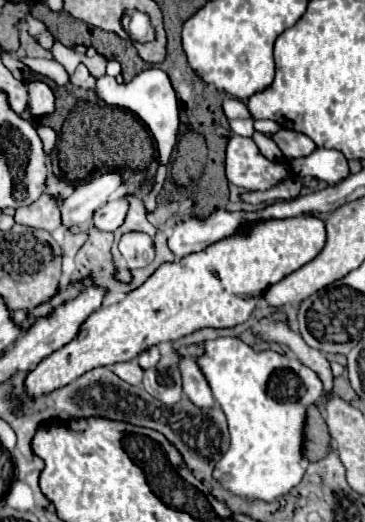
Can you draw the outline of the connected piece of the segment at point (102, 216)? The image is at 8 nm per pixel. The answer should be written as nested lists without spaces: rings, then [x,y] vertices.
[[[118,198],[118,200],[110,200],[106,206],[102,206],[96,214],[94,214],[94,226],[106,232],[114,232],[116,228],[120,228],[126,220],[128,214],[128,200]]]

